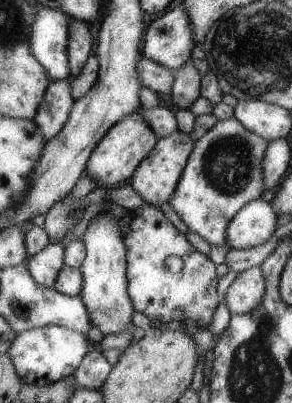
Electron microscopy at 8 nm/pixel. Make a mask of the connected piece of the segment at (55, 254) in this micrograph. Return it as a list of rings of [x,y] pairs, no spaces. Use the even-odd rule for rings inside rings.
[[[49,242],[43,250],[29,256],[27,260],[28,269],[33,280],[41,287],[53,289],[55,278],[63,266],[64,250],[66,244],[61,242]]]

